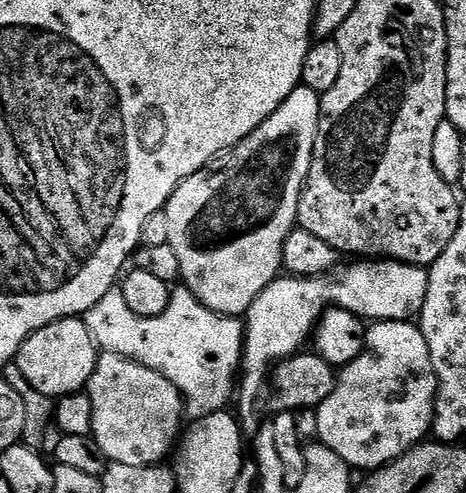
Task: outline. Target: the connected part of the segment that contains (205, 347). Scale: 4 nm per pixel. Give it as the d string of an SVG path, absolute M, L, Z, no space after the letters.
M113 288L82 315L82 321L101 351L110 354L120 354L123 358L134 360L170 380L174 388L180 390L180 397L186 403L186 414L195 420L210 416L211 413L223 411L227 402L234 398L234 381L238 376L240 359L244 355L244 322L231 314L219 314L208 310L199 302L184 292L173 293L170 304L162 316L138 316L130 312L130 304L126 304L126 296L118 288Z

